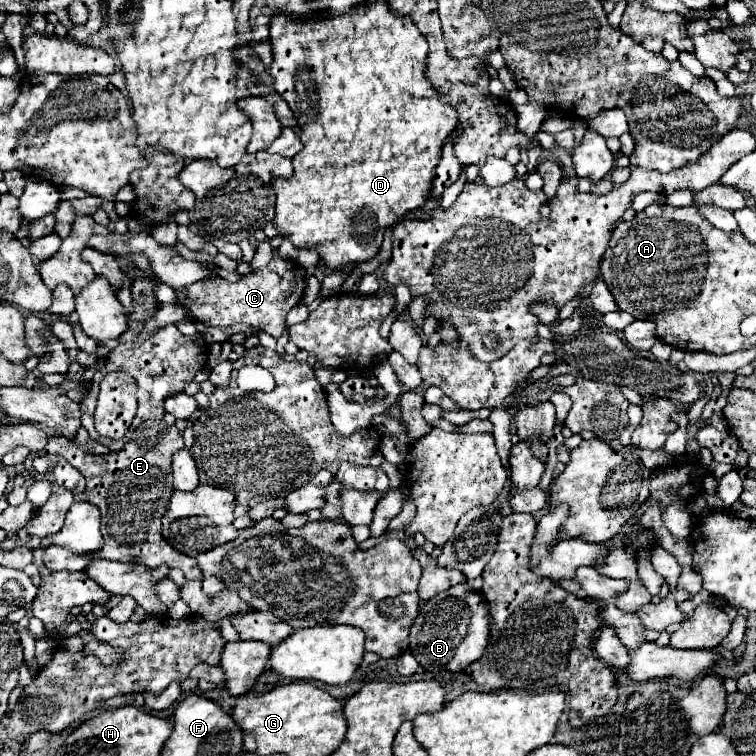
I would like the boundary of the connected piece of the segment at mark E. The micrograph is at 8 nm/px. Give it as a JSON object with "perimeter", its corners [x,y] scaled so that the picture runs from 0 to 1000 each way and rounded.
{"perimeter":[[[220,562],[220,570],[214,570],[209,578],[212,581],[204,578],[204,583],[198,583],[198,586],[172,583],[161,597],[143,599],[143,602],[119,602],[119,599],[111,599],[108,594],[103,594],[87,578],[66,578],[63,589],[56,597],[37,602],[37,607],[32,610],[32,618],[48,634],[53,634],[53,628],[45,623],[42,610],[48,604],[56,604],[63,599],[87,604],[90,612],[98,615],[114,631],[114,647],[106,655],[98,655],[87,647],[69,649],[61,668],[53,671],[48,684],[34,692],[34,702],[40,708],[61,710],[66,705],[79,702],[90,673],[101,663],[116,663],[116,665],[127,668],[135,679],[135,708],[140,716],[138,726],[132,726],[127,731],[116,731],[116,734],[98,734],[87,724],[77,724],[77,721],[61,724],[58,737],[56,737],[61,753],[66,753],[66,755],[82,755],[82,753],[111,755],[111,750],[116,750],[116,745],[122,739],[148,739],[148,742],[164,742],[164,745],[190,745],[196,750],[209,750],[214,745],[222,745],[225,750],[241,753],[246,766],[259,766],[259,769],[270,766],[259,739],[233,729],[214,710],[214,684],[222,676],[222,665],[225,665],[225,657],[230,649],[228,623],[225,623],[228,602],[233,597],[243,594],[243,581],[241,581],[241,570],[233,562]]]}

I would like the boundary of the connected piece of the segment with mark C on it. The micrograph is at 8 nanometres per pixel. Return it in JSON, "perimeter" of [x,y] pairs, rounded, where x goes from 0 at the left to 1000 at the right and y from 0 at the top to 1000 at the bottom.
{"perimeter":[[[360,340],[360,345],[352,353],[320,366],[315,374],[302,374],[299,369],[286,366],[278,372],[257,374],[251,380],[238,380],[233,382],[233,401],[249,411],[251,422],[257,419],[259,425],[275,425],[275,430],[294,433],[310,427],[328,427],[333,433],[347,433],[352,440],[368,448],[376,438],[381,411],[399,398],[402,382],[402,358],[389,345]]]}

